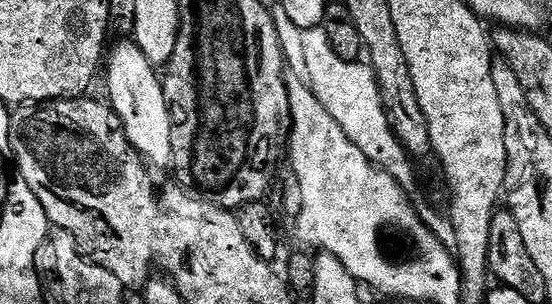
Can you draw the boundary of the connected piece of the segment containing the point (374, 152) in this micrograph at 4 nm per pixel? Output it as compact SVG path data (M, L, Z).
M312 27L301 33L303 37L303 75L315 97L339 121L339 129L363 149L363 153L375 166L381 167L397 182L406 195L416 197L421 191L421 183L417 180L417 171L413 168L414 160L405 146L393 134L389 124L389 114L381 104L381 90L373 68L365 61L354 61L339 57L335 49L331 49L331 41L327 41L327 33L322 27Z

